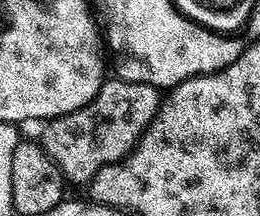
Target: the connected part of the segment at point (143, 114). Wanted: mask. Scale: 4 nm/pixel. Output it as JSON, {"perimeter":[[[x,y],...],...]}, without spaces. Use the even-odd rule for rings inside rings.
{"perimeter":[[[104,80],[99,94],[85,107],[52,117],[42,126],[41,144],[70,184],[72,181],[75,185],[86,186],[101,167],[123,160],[135,148],[149,123],[159,114],[160,100],[160,90],[151,85]]]}

